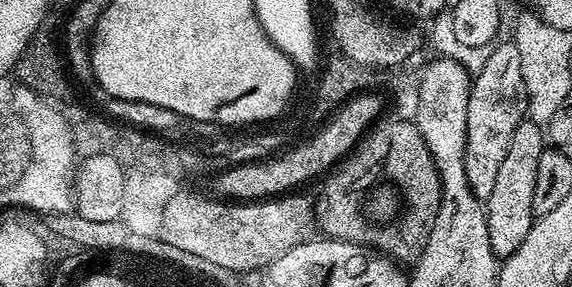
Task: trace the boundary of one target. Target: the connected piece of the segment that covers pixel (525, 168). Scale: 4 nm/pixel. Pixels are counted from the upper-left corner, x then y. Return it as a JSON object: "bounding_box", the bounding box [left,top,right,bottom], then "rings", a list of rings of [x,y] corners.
{"bounding_box":[483,119,547,259],"rings":[[[530,119],[515,127],[515,135],[511,135],[511,144],[507,146],[507,156],[499,166],[499,176],[495,178],[495,187],[491,195],[483,202],[487,219],[487,239],[491,239],[491,251],[499,259],[511,256],[519,251],[519,243],[527,239],[527,231],[531,231],[534,223],[533,196],[535,195],[535,174],[539,171],[539,155],[547,147],[547,137],[542,126]]]}

